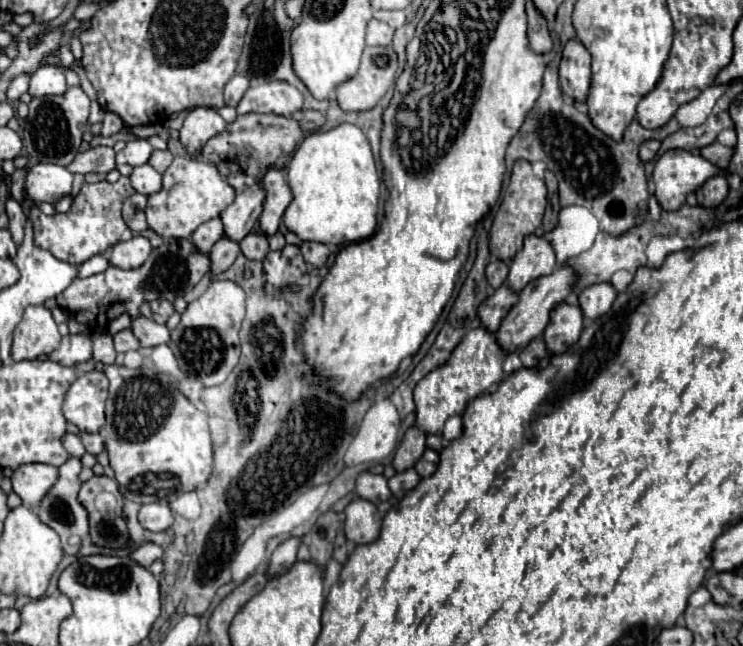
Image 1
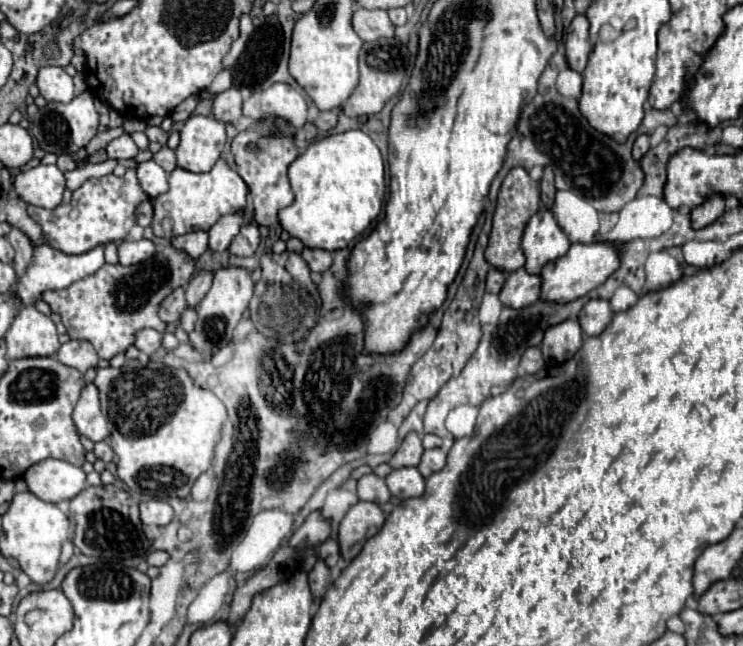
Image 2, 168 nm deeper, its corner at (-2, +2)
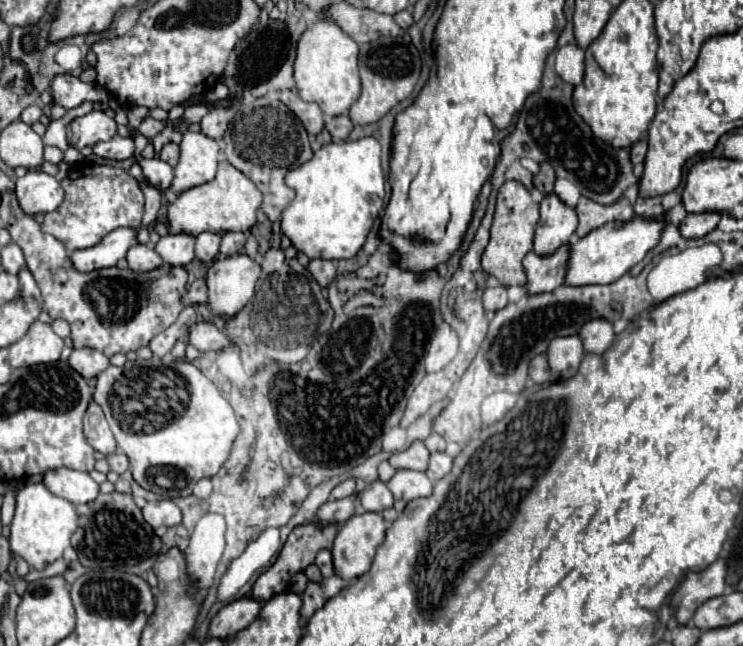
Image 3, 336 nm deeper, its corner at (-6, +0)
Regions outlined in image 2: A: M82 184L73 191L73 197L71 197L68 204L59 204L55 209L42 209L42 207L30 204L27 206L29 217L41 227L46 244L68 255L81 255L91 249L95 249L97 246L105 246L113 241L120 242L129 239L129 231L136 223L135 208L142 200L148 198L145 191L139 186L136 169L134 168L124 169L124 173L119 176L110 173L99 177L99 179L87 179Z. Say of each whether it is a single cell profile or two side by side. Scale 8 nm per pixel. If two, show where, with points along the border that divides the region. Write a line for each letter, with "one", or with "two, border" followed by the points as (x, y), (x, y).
A: one

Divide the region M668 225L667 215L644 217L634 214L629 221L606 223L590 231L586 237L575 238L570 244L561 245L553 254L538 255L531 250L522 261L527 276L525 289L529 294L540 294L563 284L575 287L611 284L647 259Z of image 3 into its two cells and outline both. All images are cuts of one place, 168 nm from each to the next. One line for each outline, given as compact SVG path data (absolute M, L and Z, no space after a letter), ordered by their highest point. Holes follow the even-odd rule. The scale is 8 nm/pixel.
M634 214L629 221L606 223L597 230L590 231L586 237L571 240L565 284L580 287L617 281L630 272L632 267L647 259L649 251L659 244L662 232L668 225L667 215L644 217Z
M570 244L561 245L550 255L538 255L533 250L529 251L522 261L527 276L526 291L529 294L546 293L565 284L569 254Z

